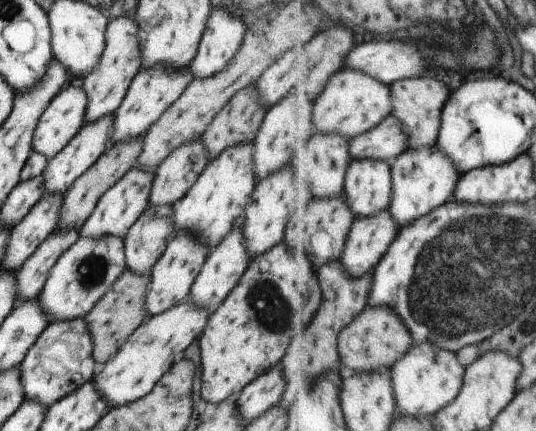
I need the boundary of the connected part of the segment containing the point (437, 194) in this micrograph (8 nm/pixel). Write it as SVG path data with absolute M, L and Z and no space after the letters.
M436 144L406 149L404 154L400 154L395 159L392 170L393 201L390 211L397 219L399 229L450 200L454 200L456 186L464 175L455 161Z

